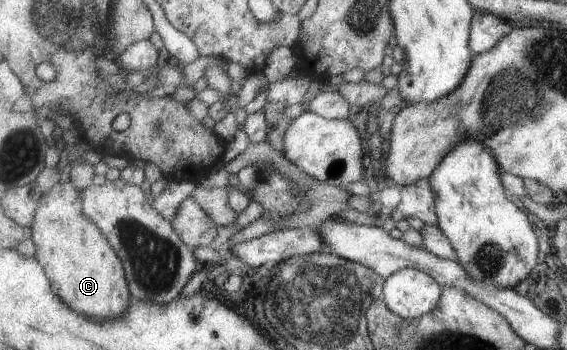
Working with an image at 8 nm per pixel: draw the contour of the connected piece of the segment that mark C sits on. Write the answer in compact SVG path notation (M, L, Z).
M64 177L44 192L31 229L31 247L36 249L36 257L44 265L54 291L66 305L98 321L128 313L133 295L124 262L104 231L84 213L83 191L76 189L74 182Z

